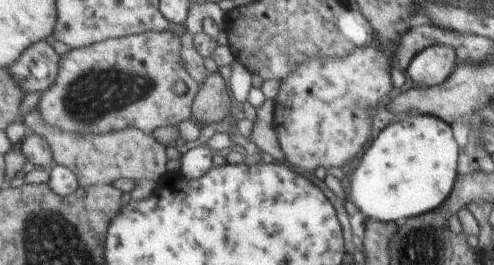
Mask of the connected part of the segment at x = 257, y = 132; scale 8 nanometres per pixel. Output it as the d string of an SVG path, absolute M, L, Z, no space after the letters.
M264 98L262 104L255 108L256 118L250 124L250 139L259 148L261 155L265 158L270 156L281 160L282 152L278 150L276 136L271 127L273 104L270 99Z

